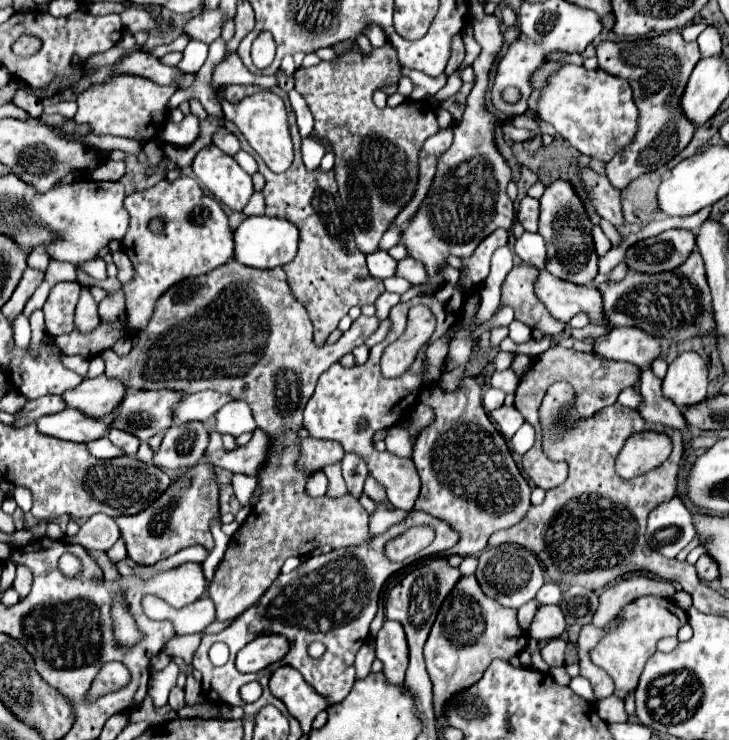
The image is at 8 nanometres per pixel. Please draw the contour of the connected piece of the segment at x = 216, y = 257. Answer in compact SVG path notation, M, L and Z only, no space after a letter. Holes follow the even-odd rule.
M180 176L174 182L162 180L148 190L132 192L126 196L124 204L130 214L130 228L128 228L126 236L122 238L122 250L126 252L126 256L130 258L130 262L134 266L134 278L130 282L122 284L122 290L126 292L126 312L128 312L126 324L132 332L140 334L142 328L146 328L146 324L150 322L150 316L154 314L154 304L158 302L162 292L166 292L170 286L174 286L186 278L202 276L202 274L226 264L234 254L234 240L232 240L232 228L228 226L224 210L218 206L218 202L212 202L212 198L208 194L204 194L200 184L194 182L194 178L190 178L190 176ZM154 218L162 218L162 222L164 222L164 230L158 234L148 228L150 220L154 220Z

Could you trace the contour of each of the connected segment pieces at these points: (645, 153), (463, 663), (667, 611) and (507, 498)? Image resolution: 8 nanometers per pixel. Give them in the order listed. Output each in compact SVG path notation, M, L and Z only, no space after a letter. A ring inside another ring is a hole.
M678 30L660 34L656 38L642 38L632 42L600 42L596 46L598 68L604 72L628 80L634 102L638 106L638 136L630 146L622 148L606 164L606 176L614 188L626 188L638 176L662 168L678 152L682 152L694 134L694 126L682 116L678 104L686 82L700 60L700 50L696 42L684 42Z
M462 576L462 580L454 586L454 592L450 592L450 596L442 602L434 628L424 646L426 670L434 684L434 712L438 722L446 724L444 704L462 688L476 684L494 658L508 660L510 656L520 654L526 644L528 638L518 626L516 610L502 608L496 600L484 598L478 580L474 576Z
M642 596L638 600L632 600L606 626L608 632L590 650L590 660L610 674L610 678L616 684L614 694L618 698L626 698L626 694L636 688L646 660L656 652L656 642L666 636L676 636L678 628L684 626L684 622L686 622L686 612L680 606L676 606L674 600L658 596Z
M468 378L454 392L446 392L434 384L422 391L419 401L434 410L434 420L416 434L414 464L420 474L422 490L416 500L414 510L422 510L426 514L430 514L430 510L446 510L446 522L460 534L458 546L450 548L446 556L452 556L452 554L478 556L486 548L488 538L494 532L512 528L526 516L526 512L530 508L532 490L530 490L528 482L522 478L516 462L512 460L512 454L510 454L504 438L492 426L492 422L482 406L482 386L480 386L478 378ZM488 506L500 506L500 514L490 512Z

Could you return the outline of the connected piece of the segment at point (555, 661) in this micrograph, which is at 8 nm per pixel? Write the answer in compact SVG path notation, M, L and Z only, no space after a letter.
M554 638L542 644L542 658L546 660L548 666L564 666L564 648L566 640L564 638Z

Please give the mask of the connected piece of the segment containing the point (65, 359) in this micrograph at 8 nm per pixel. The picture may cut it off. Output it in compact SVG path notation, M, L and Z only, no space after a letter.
M62 354L62 364L70 370L74 370L76 374L80 374L82 378L86 378L86 372L88 372L88 358L84 356L66 356Z

